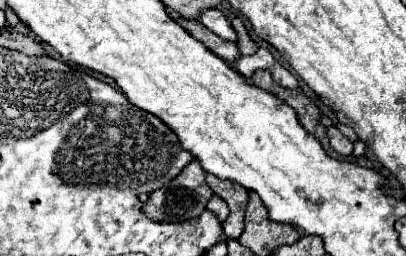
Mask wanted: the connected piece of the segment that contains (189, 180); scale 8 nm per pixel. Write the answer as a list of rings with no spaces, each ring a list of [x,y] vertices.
[[[194,159],[178,177],[174,177],[170,183],[162,185],[160,189],[152,191],[148,201],[142,205],[142,211],[148,219],[156,223],[180,223],[198,217],[204,209],[208,199],[212,197],[212,189],[206,185],[206,171],[200,167],[200,163]]]

